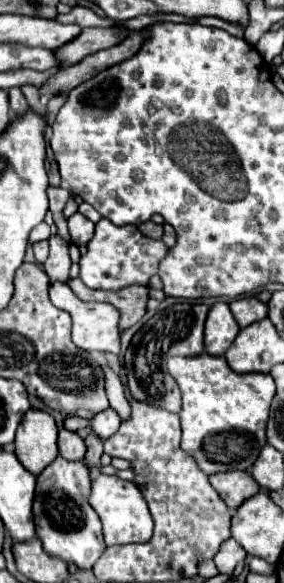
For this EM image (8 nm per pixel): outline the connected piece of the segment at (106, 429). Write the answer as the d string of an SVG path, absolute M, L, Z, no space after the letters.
M108 407L92 419L92 429L94 429L94 433L98 433L100 439L108 439L110 435L114 435L118 431L120 423L122 423L122 419L118 417L118 413L112 407Z

